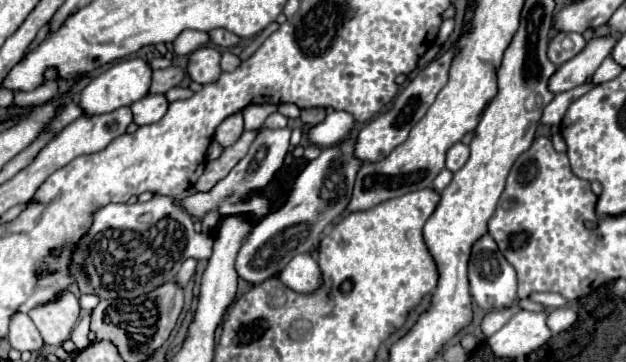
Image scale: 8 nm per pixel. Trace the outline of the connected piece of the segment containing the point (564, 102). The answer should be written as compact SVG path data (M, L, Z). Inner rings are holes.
M580 85L580 87L574 87L570 91L564 91L564 93L558 93L546 107L544 107L544 113L542 113L542 119L540 119L540 125L546 125L546 127L552 127L552 125L560 125L568 105L582 97L586 91L590 91L588 85Z

